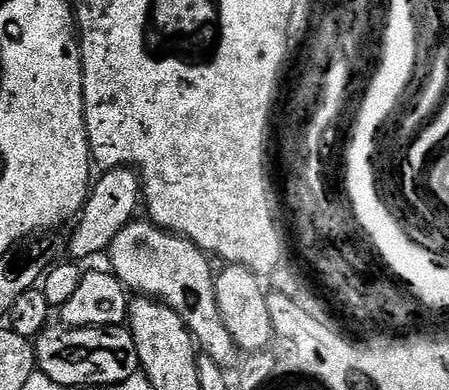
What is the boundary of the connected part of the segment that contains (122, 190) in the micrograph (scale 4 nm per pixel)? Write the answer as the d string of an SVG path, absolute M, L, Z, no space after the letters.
M121 168L103 171L93 181L88 191L84 209L80 211L78 221L75 223L76 231L73 232L72 239L67 239L67 253L76 260L92 258L95 254L103 255L112 245L114 236L118 236L118 232L122 232L122 228L126 228L128 223L137 217L136 209L141 209L141 206L142 187L140 175L135 169Z

